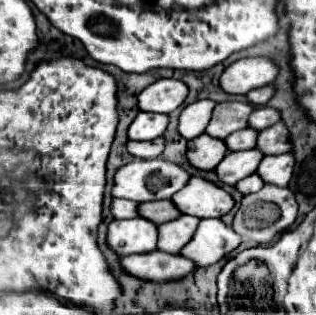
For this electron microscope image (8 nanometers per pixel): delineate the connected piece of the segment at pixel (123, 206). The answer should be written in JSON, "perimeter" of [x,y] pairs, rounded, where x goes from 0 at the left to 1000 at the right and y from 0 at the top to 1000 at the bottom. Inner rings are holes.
{"perimeter":[[[354,632],[348,670],[354,670],[354,689],[361,695],[418,695],[418,689],[437,689],[430,657],[437,657],[437,644],[424,644],[424,638],[405,638],[405,632]]]}

